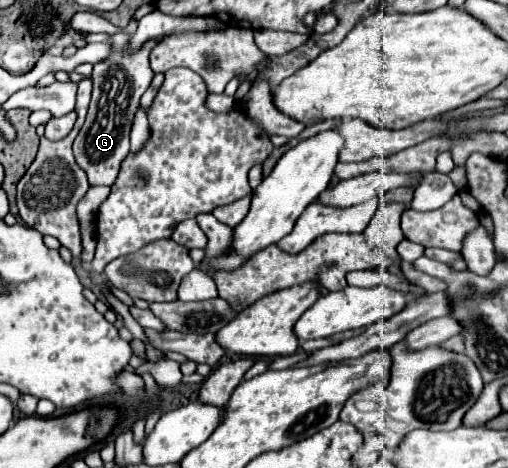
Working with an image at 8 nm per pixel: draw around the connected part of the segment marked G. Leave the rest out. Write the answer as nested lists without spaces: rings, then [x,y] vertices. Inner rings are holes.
[[[119,30],[109,36],[109,42],[113,48],[111,56],[93,66],[93,98],[89,104],[87,120],[73,146],[75,158],[79,166],[87,170],[91,186],[111,186],[119,174],[121,162],[129,154],[131,124],[139,108],[139,100],[153,80],[153,70],[149,68],[149,52],[157,46],[159,38],[153,42],[145,42],[139,50],[129,50],[131,34],[127,30]]]

